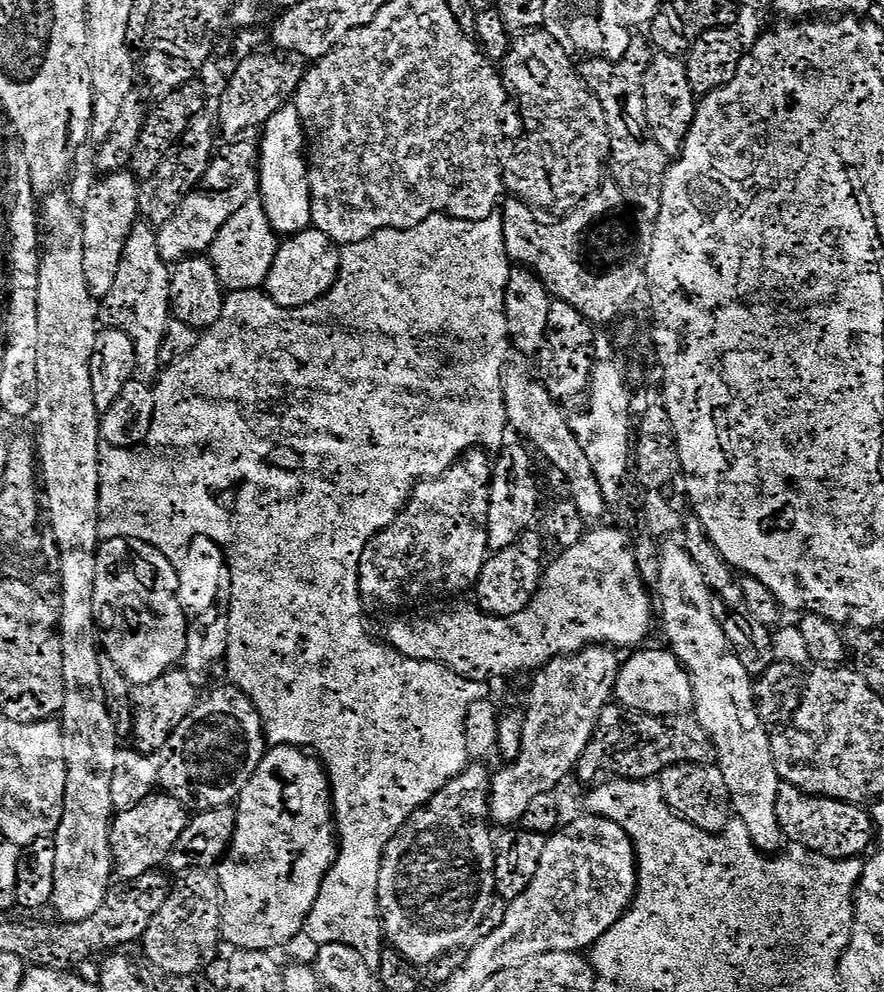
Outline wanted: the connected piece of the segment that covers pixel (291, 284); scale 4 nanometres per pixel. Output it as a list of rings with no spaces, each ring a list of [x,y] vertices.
[[[313,227],[289,235],[277,247],[263,291],[279,308],[301,308],[312,304],[332,288],[340,270],[341,249],[330,237]]]

